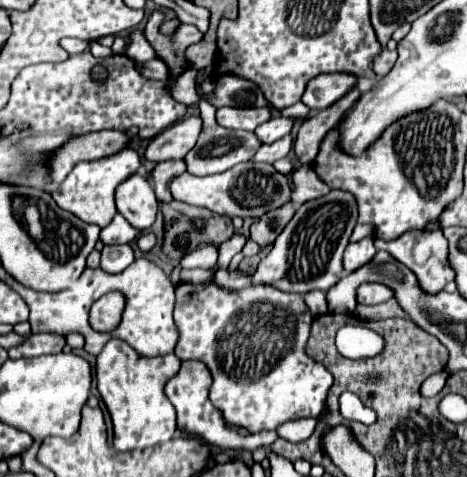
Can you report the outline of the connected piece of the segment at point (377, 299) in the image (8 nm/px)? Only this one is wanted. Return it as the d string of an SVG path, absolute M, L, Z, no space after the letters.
M385 284L359 286L359 294L357 294L359 304L381 304L387 302L389 298L393 298L393 290Z

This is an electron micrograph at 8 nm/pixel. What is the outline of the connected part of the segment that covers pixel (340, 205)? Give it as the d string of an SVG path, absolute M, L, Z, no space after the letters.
M331 190L327 196L305 202L279 234L269 256L265 256L255 268L253 282L265 282L279 290L299 294L311 290L327 292L343 276L341 258L357 224L357 216L357 200L345 190Z

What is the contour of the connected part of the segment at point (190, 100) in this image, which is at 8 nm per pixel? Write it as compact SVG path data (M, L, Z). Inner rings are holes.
M188 68L181 78L177 78L177 82L173 82L173 90L171 90L171 94L173 94L173 98L175 100L179 100L179 102L183 102L183 104L197 104L199 102L199 94L197 94L197 90L195 90L195 82L191 80L191 77L196 77L198 71L194 68Z

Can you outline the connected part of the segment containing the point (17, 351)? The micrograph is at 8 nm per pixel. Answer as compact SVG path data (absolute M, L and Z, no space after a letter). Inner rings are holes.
M29 334L21 344L9 348L9 358L35 358L43 354L57 354L63 350L63 346L65 338L61 334Z

